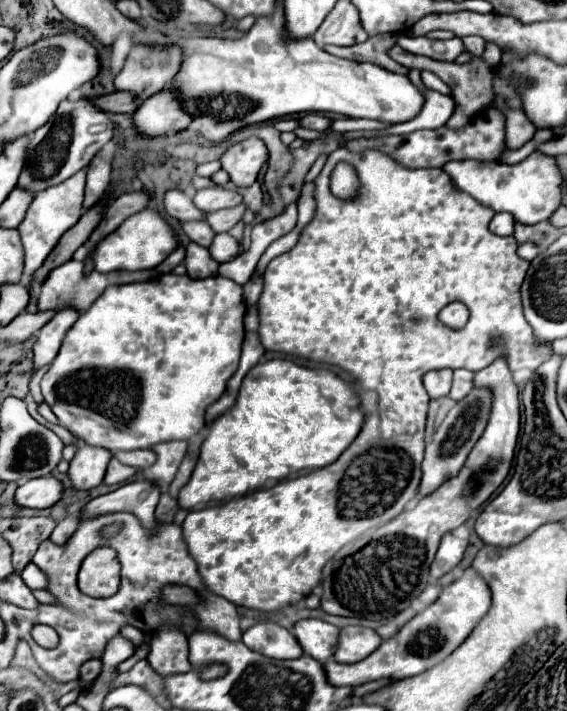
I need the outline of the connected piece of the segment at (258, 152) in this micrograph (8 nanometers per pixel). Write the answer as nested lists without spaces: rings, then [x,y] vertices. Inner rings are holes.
[[[251,136],[237,142],[223,152],[219,162],[235,186],[251,186],[263,166],[263,140]]]

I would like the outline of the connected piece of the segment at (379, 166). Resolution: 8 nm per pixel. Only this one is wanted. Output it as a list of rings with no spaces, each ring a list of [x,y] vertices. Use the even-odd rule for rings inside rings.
[[[339,146],[335,152],[329,154],[325,168],[321,170],[321,174],[315,180],[315,200],[317,200],[317,214],[313,218],[313,222],[303,230],[299,244],[273,258],[265,270],[265,288],[263,294],[259,298],[259,316],[261,316],[261,324],[259,324],[259,338],[261,344],[265,346],[265,350],[277,350],[277,352],[287,352],[287,354],[297,354],[297,356],[305,356],[317,362],[327,362],[327,364],[335,364],[341,366],[343,370],[347,370],[349,374],[355,376],[355,380],[359,384],[371,384],[371,368],[389,368],[385,372],[391,374],[381,374],[385,376],[385,380],[375,380],[381,384],[395,384],[395,386],[377,386],[373,390],[373,386],[367,386],[367,394],[361,396],[361,410],[365,412],[365,424],[359,432],[359,436],[353,440],[353,444],[331,464],[325,468],[319,468],[307,476],[299,476],[293,480],[283,480],[277,482],[271,488],[263,488],[263,490],[255,490],[247,496],[241,498],[233,498],[221,506],[211,506],[211,508],[203,508],[203,510],[191,510],[183,522],[183,538],[187,542],[189,554],[193,556],[193,560],[199,566],[199,574],[205,582],[205,586],[209,586],[211,592],[215,592],[217,596],[227,598],[229,602],[237,604],[237,606],[245,606],[245,608],[253,608],[253,610],[261,610],[261,612],[275,612],[283,606],[291,606],[297,604],[299,600],[307,598],[311,594],[311,590],[315,586],[321,584],[321,570],[323,566],[349,542],[353,542],[357,536],[361,536],[363,532],[367,532],[373,526],[383,526],[385,522],[393,520],[397,514],[403,512],[405,504],[415,498],[417,488],[419,488],[419,480],[421,480],[421,462],[423,462],[423,434],[425,434],[425,418],[427,418],[427,408],[429,408],[429,394],[423,388],[423,374],[431,368],[467,368],[467,370],[481,370],[485,366],[489,366],[495,358],[499,356],[507,356],[509,368],[515,372],[519,368],[537,368],[539,364],[543,364],[549,356],[551,356],[551,344],[547,342],[545,346],[537,346],[537,338],[533,338],[533,330],[529,326],[529,322],[523,318],[523,306],[521,306],[521,294],[519,288],[523,284],[525,272],[529,268],[529,262],[521,260],[517,256],[517,240],[513,236],[497,236],[489,232],[489,222],[495,216],[493,210],[489,210],[487,206],[481,206],[479,202],[475,202],[475,198],[471,198],[469,194],[463,194],[463,190],[457,188],[457,184],[449,178],[449,174],[445,174],[443,168],[407,168],[407,166],[399,166],[397,160],[393,160],[389,154],[381,152],[381,150],[363,150],[363,154],[353,154],[347,146]],[[337,162],[349,162],[357,168],[359,172],[359,180],[361,180],[361,194],[355,200],[339,200],[331,194],[329,190],[329,178],[331,172],[335,168]],[[449,302],[463,302],[471,316],[469,322],[463,330],[451,330],[449,326],[445,326],[437,314],[449,304]]]

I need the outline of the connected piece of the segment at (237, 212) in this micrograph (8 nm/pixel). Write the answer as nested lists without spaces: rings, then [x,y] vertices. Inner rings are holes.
[[[239,204],[235,208],[227,208],[227,210],[217,210],[217,212],[211,212],[205,216],[207,224],[219,234],[219,232],[229,232],[243,216],[245,212],[245,204]]]

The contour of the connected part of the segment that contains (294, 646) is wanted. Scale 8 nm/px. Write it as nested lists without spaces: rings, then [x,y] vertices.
[[[261,622],[251,626],[247,632],[243,632],[243,642],[259,654],[275,660],[299,658],[303,654],[297,638],[275,622]]]

